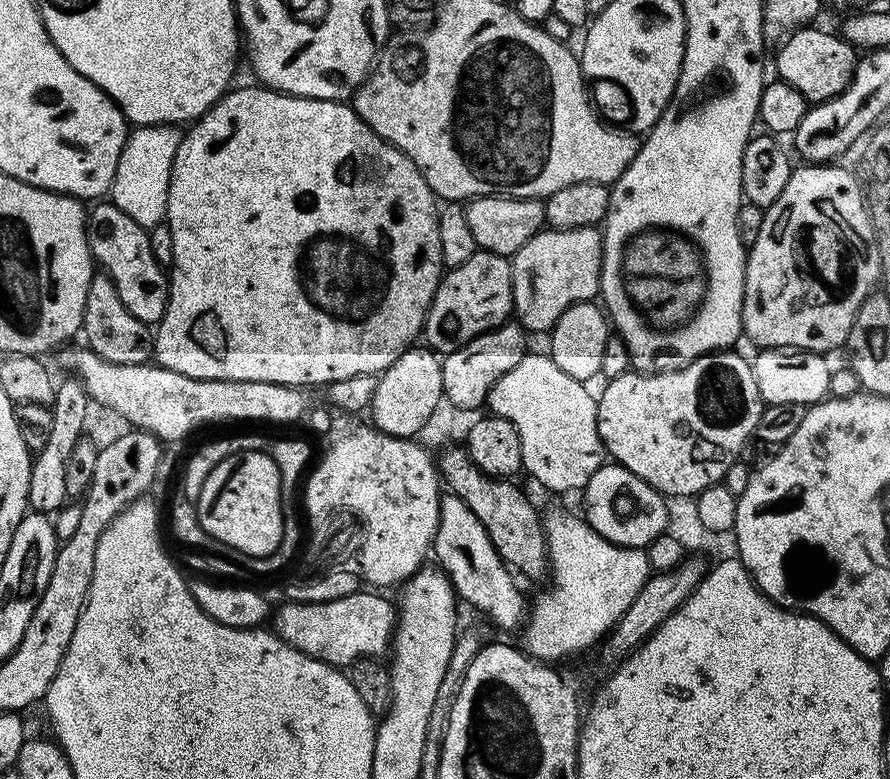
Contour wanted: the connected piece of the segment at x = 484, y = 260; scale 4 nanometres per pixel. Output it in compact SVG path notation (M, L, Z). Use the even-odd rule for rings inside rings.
M478 250L474 254L470 254L470 258L466 258L466 262L462 262L462 266L447 269L440 277L440 285L434 294L432 305L428 308L428 317L424 320L422 340L433 352L447 354L466 346L466 342L509 323L513 312L511 259L493 252Z

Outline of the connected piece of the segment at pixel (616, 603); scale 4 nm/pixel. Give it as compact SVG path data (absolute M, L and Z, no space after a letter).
M552 512L543 521L544 525L544 538L548 543L548 567L550 569L550 581L552 585L537 598L536 601L531 601L530 615L527 617L526 623L523 625L522 633L524 632L524 644L522 643L523 651L529 656L534 656L538 660L545 662L564 662L567 656L576 656L583 648L595 649L597 645L603 641L604 637L612 631L612 628L619 620L621 612L628 607L630 602L634 602L634 598L638 596L638 590L642 590L642 586L647 582L650 569L648 566L648 553L643 548L623 548L620 545L611 544L606 538L600 537L584 518L579 515L577 517L572 512Z

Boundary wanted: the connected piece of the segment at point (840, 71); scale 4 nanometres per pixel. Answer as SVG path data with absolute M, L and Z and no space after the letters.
M809 26L800 28L787 40L779 45L780 48L776 52L776 72L781 81L790 86L794 86L794 90L798 90L798 94L805 96L812 104L821 104L823 100L829 100L842 94L852 82L852 75L856 70L856 62L858 59L857 49L853 48L843 35L832 32L823 32L817 26Z

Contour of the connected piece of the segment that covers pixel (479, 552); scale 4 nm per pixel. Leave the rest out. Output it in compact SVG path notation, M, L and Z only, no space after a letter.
M451 494L441 495L438 526L432 539L431 551L436 552L435 563L447 576L461 601L473 604L478 611L489 616L500 628L519 629L526 620L526 600L516 585L517 577L496 553L482 522L474 518L474 510Z

